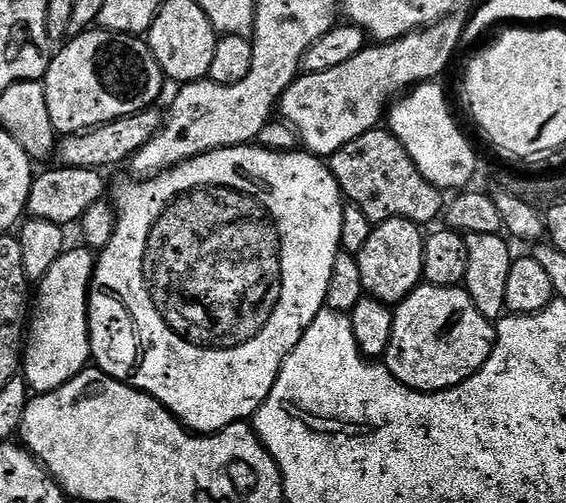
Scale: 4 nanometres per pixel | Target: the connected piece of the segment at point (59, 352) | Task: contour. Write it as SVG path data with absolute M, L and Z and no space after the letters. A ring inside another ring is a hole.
M67 249L47 270L36 286L28 333L24 338L24 357L20 363L26 385L35 395L47 394L72 380L91 365L90 291L94 282L96 258L89 249Z

